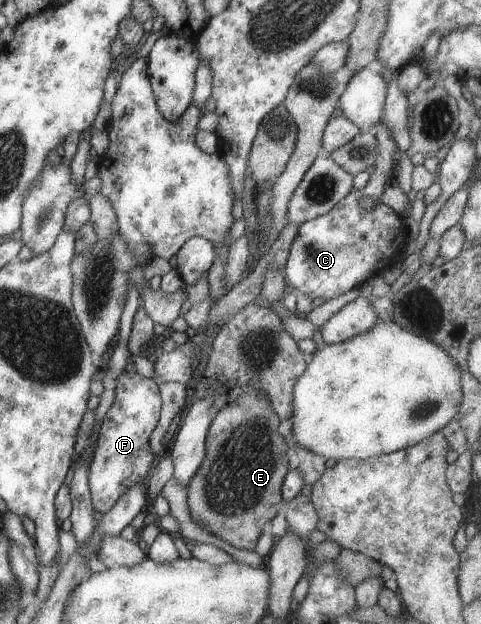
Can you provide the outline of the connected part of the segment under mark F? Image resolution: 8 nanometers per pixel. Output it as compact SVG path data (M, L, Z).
M124 371L117 377L115 399L103 418L89 465L88 480L94 510L107 513L132 486L144 480L156 462L149 447L151 432L161 417L163 400L159 384L136 371Z

